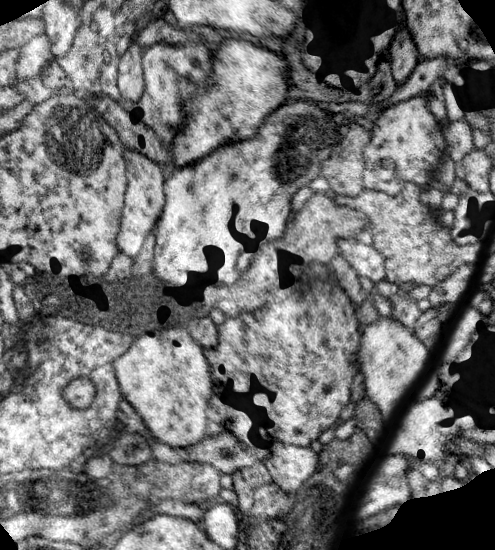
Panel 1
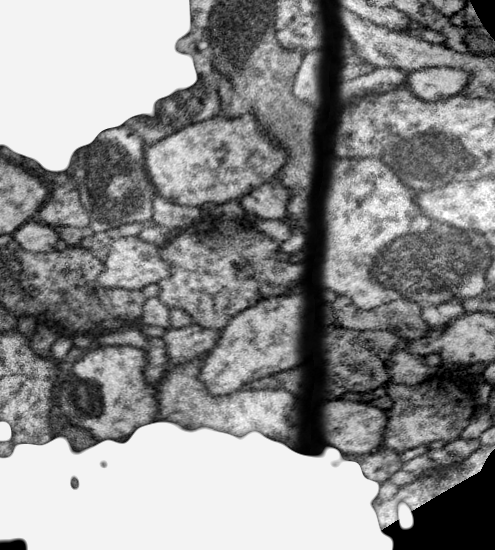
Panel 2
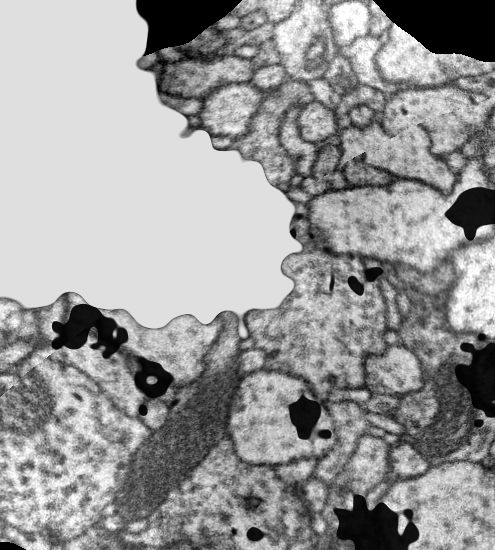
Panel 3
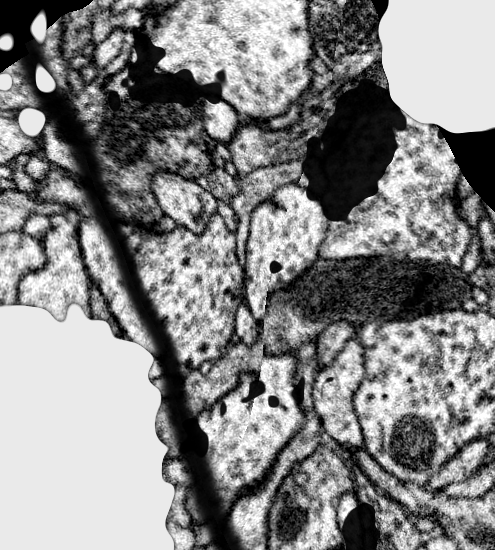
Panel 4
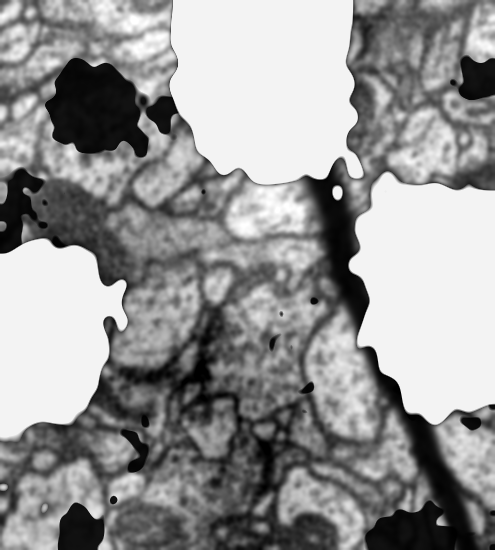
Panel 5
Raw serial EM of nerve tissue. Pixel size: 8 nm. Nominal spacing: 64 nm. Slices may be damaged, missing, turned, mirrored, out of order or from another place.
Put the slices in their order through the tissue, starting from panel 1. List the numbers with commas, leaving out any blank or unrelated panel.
1, 3, 4, 5, 2

